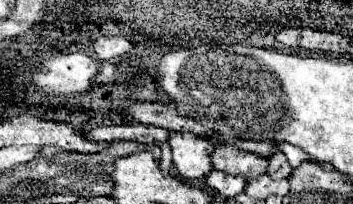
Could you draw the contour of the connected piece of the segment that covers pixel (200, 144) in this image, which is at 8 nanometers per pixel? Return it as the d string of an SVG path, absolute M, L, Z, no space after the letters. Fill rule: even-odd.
M169 133L169 145L173 151L173 165L185 179L203 179L211 169L209 155L215 143L193 133Z

